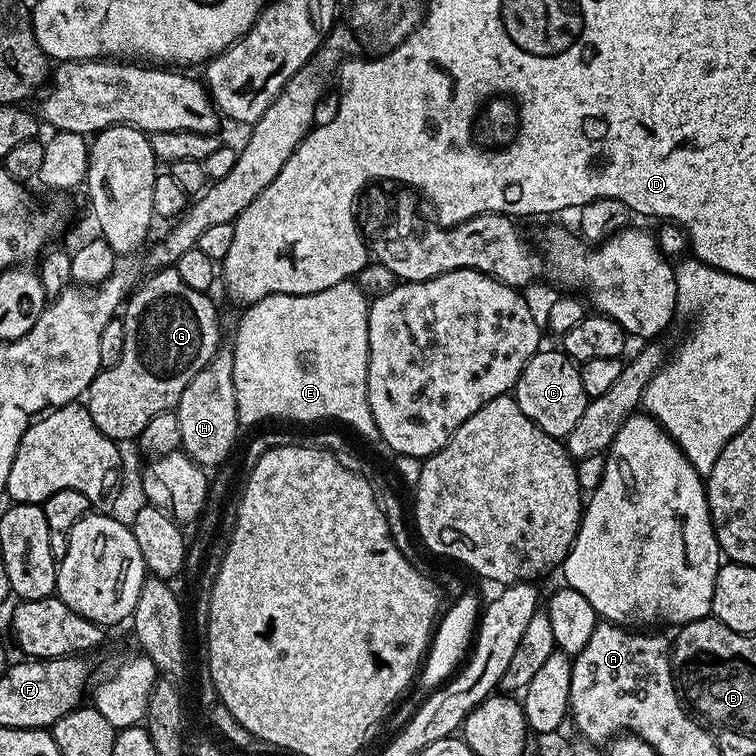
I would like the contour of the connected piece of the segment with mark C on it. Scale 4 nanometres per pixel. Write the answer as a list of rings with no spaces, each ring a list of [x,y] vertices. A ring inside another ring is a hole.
[[[541,350],[533,354],[518,378],[514,395],[518,406],[522,406],[522,414],[526,414],[530,422],[546,430],[546,434],[557,438],[568,437],[590,401],[586,390],[582,390],[582,378],[577,361],[564,355],[560,350]]]

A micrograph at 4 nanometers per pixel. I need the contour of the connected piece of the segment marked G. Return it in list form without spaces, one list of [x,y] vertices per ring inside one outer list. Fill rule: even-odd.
[[[176,267],[153,271],[137,283],[122,308],[126,326],[122,358],[115,366],[101,370],[86,393],[90,418],[106,438],[135,441],[155,415],[175,409],[194,374],[216,357],[222,340],[220,316],[212,298],[186,286]]]

